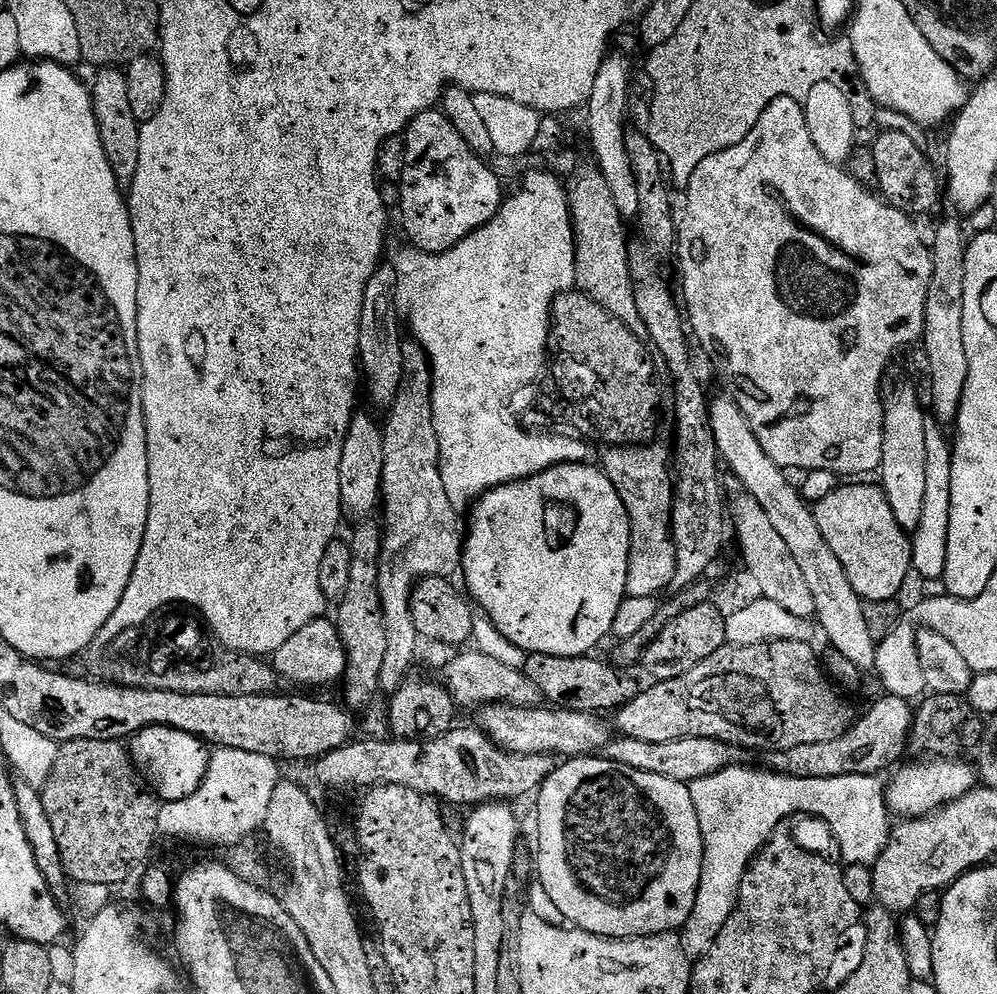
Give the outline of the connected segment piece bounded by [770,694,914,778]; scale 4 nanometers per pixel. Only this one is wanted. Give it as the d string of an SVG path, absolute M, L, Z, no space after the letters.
M884 694L881 697L869 706L868 713L861 720L859 717L853 723L850 731L834 742L814 742L814 746L794 746L785 752L773 751L771 771L802 778L836 778L876 776L891 764L899 765L908 752L914 708L909 701L897 696Z

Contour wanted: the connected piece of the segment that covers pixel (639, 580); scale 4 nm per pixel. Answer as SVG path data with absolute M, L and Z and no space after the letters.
M608 446L603 450L605 452L602 470L606 478L614 482L614 490L618 490L618 498L622 498L622 506L626 506L626 514L630 518L630 562L626 574L627 596L630 598L659 597L660 592L673 587L676 579L676 544L672 540L673 453L671 451L629 450L624 446Z

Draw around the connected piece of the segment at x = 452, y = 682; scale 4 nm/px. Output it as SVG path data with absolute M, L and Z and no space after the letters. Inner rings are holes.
M475 650L456 656L444 668L442 683L454 702L461 709L479 710L489 704L513 704L519 708L530 708L541 703L542 697L534 682L521 669L506 666Z

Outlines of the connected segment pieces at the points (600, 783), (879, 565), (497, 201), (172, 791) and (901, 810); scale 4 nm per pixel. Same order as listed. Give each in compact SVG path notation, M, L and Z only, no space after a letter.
M599 755L578 756L563 761L546 778L538 793L540 805L536 808L536 828L540 831L540 849L534 852L534 868L540 871L538 882L550 894L554 906L564 915L565 921L573 928L580 928L590 934L608 936L611 940L632 940L635 936L661 936L664 932L675 933L684 927L694 910L698 898L698 882L702 878L704 861L704 839L702 826L698 822L698 810L694 810L694 798L690 798L687 784L674 782L674 778L662 778L658 774L646 774L630 766L601 758Z
M844 482L834 490L834 494L829 494L827 498L822 498L814 506L818 530L822 530L822 538L826 538L826 546L834 550L834 555L838 557L838 562L846 570L846 578L850 578L850 586L854 586L854 594L858 594L860 599L870 602L886 602L895 600L901 594L904 583L908 576L913 575L912 571L912 541L909 533L904 532L898 526L898 520L894 518L894 510L890 510L890 502L886 498L883 488L875 483L868 482Z
M442 111L418 114L408 123L403 137L406 158L404 173L398 181L401 190L398 215L404 219L404 232L412 239L409 240L411 247L418 248L421 252L445 252L494 219L502 203L500 180L492 173L489 161L466 144L465 139L458 134Z
M147 728L131 737L130 753L137 771L161 801L181 800L198 790L212 761L209 745L196 736L173 728Z
M928 758L923 762L910 762L914 764L905 763L899 769L901 772L886 784L889 813L896 815L897 812L900 818L930 816L934 812L939 812L944 805L952 804L965 796L967 792L977 787L978 773L971 763L963 764L964 762L960 758Z

